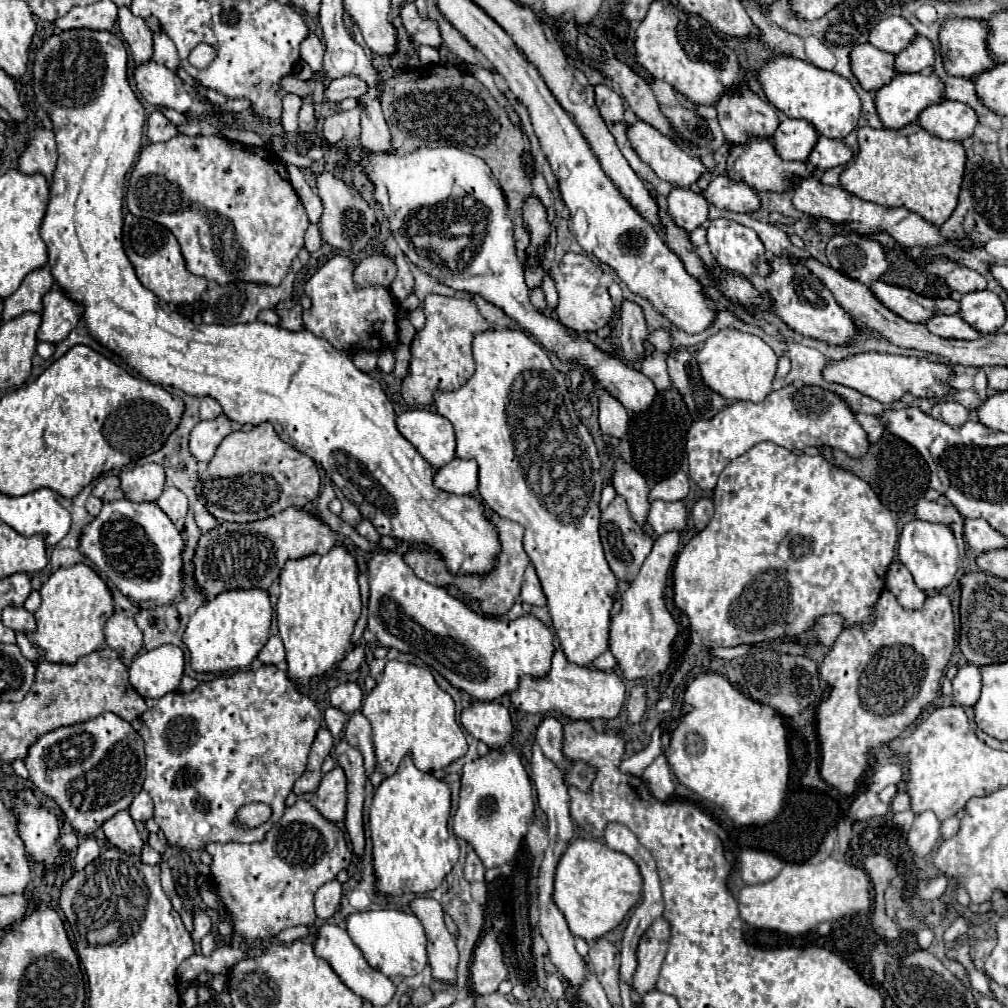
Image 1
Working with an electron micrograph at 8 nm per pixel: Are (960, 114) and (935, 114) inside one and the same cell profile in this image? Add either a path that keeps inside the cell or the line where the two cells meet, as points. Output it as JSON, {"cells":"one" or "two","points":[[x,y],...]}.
{"cells":"one","points":[[952,117]]}

